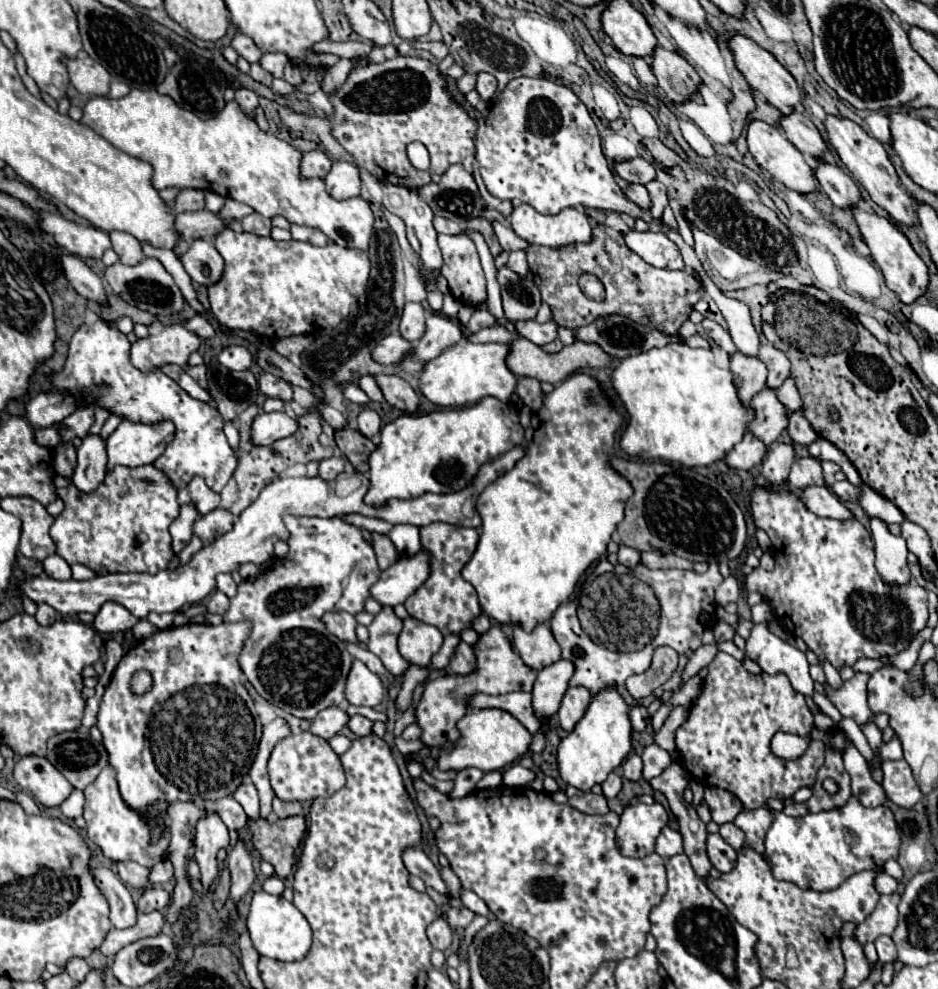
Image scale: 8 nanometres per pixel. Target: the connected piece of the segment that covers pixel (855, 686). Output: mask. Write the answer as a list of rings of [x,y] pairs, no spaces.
[[[855,674],[851,680],[845,680],[839,688],[831,688],[829,684],[825,684],[825,694],[841,712],[841,716],[849,716],[859,724],[867,722],[873,716],[867,704],[867,680],[869,674]]]

